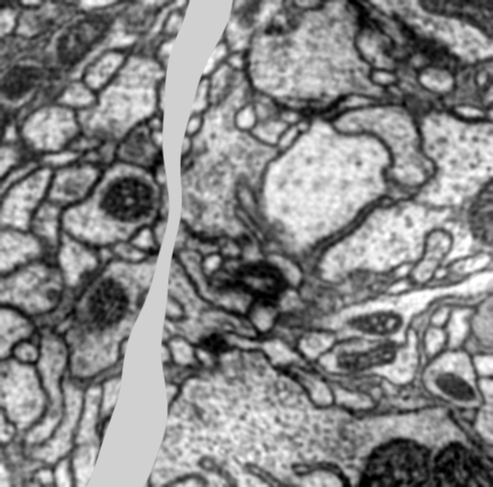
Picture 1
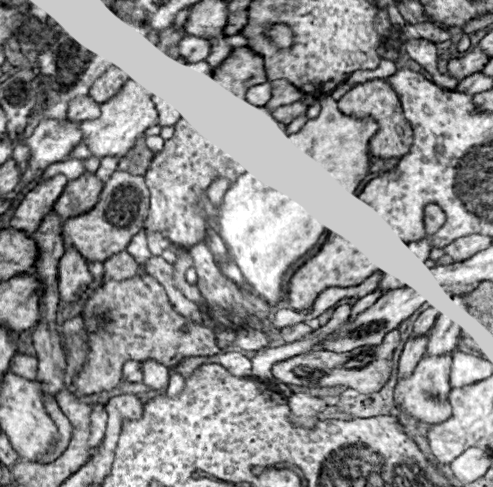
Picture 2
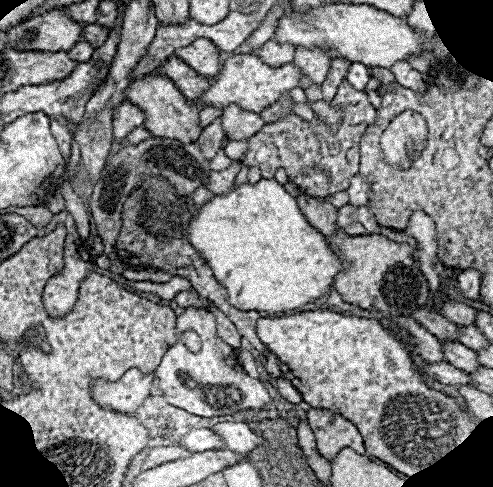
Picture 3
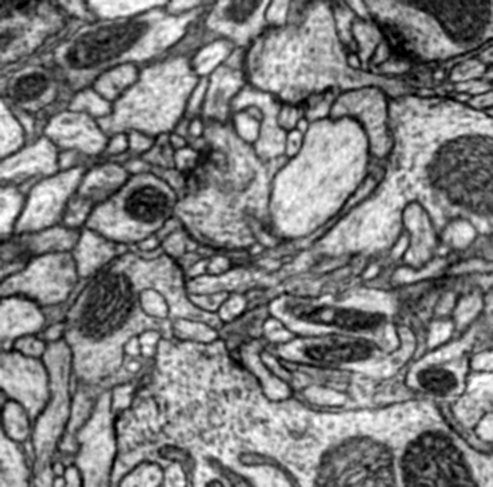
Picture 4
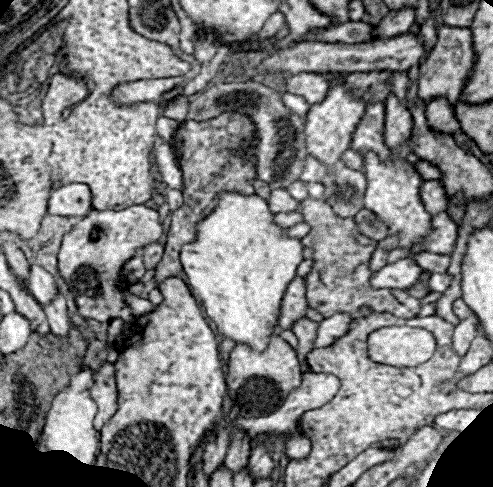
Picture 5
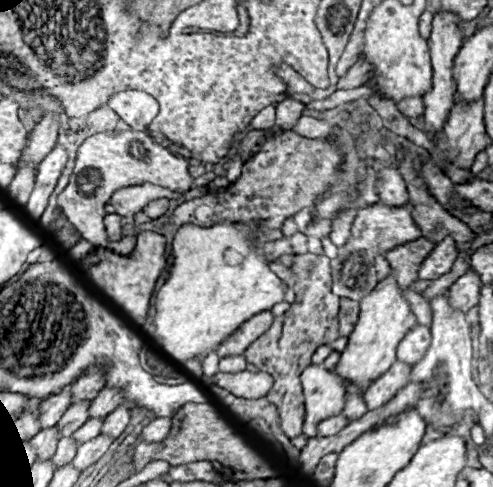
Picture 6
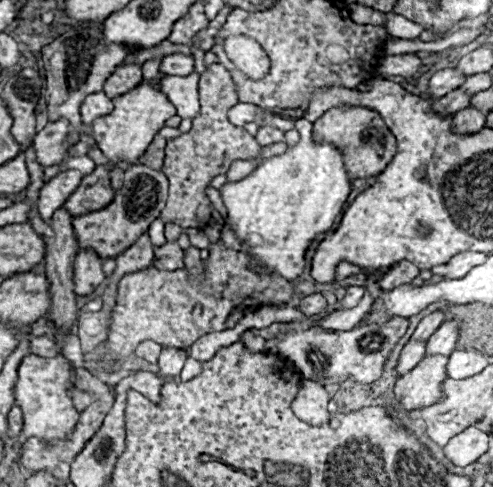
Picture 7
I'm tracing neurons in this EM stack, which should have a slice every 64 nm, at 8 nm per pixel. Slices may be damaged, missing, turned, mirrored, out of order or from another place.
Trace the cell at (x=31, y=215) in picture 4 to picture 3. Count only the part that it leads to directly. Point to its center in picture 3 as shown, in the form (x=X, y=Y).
(x=201, y=55)

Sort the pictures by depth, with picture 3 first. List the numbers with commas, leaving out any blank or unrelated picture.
3, 5, 6, 7, 2, 1, 4

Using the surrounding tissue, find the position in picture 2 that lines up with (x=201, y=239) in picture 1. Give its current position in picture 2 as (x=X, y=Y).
(x=179, y=252)

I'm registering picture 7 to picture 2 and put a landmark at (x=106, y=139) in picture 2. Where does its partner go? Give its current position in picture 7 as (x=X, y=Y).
(x=120, y=133)

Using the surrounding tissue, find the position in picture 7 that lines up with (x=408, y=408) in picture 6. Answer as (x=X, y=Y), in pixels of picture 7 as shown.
(x=107, y=59)

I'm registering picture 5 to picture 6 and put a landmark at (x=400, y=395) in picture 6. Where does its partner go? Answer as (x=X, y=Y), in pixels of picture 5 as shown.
(x=462, y=234)

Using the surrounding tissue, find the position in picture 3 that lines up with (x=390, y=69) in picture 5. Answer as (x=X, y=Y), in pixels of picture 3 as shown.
(x=149, y=44)

